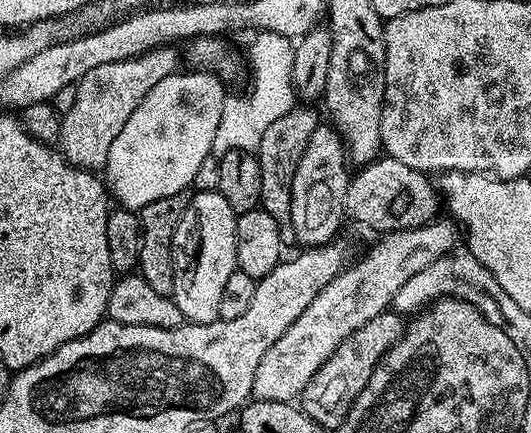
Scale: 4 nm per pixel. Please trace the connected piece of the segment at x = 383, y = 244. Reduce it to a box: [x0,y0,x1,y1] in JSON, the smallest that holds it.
[252,219,459,402]

